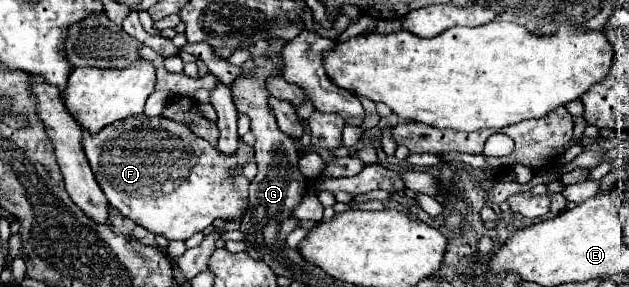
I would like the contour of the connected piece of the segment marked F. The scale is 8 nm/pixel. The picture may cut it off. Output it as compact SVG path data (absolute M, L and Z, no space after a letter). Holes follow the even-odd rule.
M141 113L131 119L117 121L101 129L101 133L97 135L83 131L81 143L95 179L109 199L109 205L119 209L137 225L149 229L155 235L163 235L169 241L185 241L191 235L209 227L215 219L241 221L243 213L247 211L249 181L243 177L243 163L253 157L253 149L247 147L243 141L239 143L235 155L221 155L205 139L197 137L189 127L161 115L147 117ZM231 169L237 171L235 177L231 177Z

